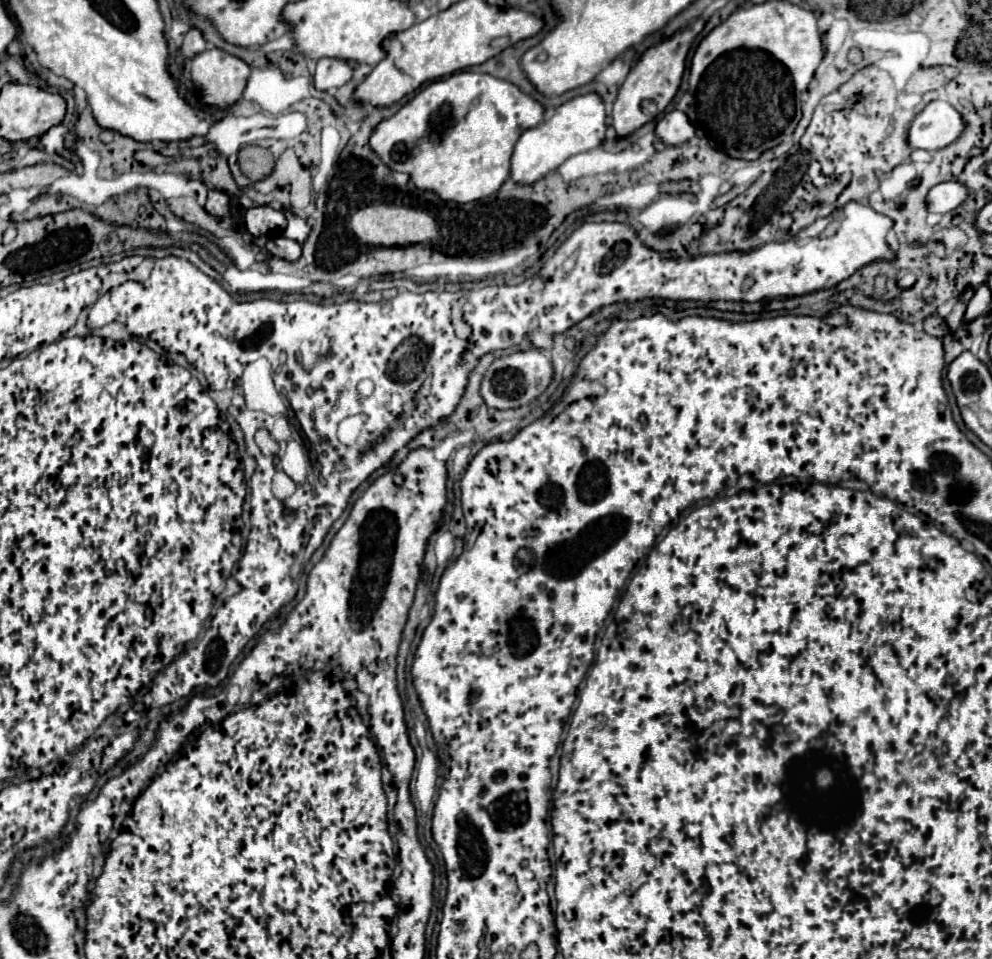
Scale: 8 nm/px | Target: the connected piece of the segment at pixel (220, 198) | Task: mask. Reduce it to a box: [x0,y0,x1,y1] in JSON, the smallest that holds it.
[205,190,229,216]

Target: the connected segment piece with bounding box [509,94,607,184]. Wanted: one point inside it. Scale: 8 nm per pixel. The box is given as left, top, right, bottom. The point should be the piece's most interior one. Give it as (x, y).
(578, 125)

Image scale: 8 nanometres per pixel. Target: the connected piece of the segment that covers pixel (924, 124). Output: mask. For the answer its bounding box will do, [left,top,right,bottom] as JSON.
[909,100,965,152]

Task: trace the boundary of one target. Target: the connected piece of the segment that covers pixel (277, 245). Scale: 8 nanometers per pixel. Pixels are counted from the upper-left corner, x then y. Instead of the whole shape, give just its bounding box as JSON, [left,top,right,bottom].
[267,236,301,262]

